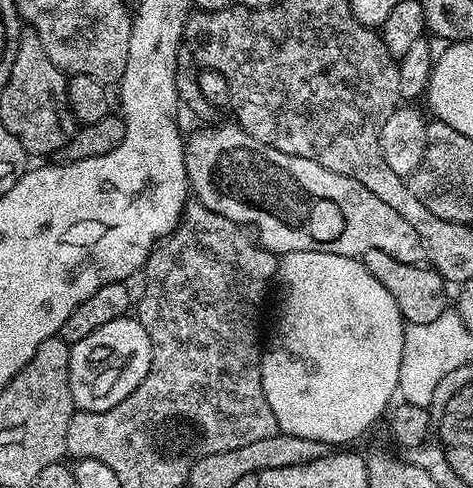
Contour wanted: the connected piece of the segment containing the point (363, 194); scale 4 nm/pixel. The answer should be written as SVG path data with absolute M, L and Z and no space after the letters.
M205 126L202 132L185 140L185 169L192 195L196 203L207 206L207 210L215 210L215 214L223 214L223 218L231 218L231 222L252 230L262 248L274 254L322 252L354 258L364 257L367 250L383 250L383 254L391 254L391 258L399 258L399 262L426 263L423 238L415 234L415 226L411 226L403 214L395 214L387 202L375 198L358 180L335 174L335 170L311 162L311 158L283 154L283 150L275 150L275 146L259 142L259 138L251 138L251 134L236 126L213 127L217 126Z

